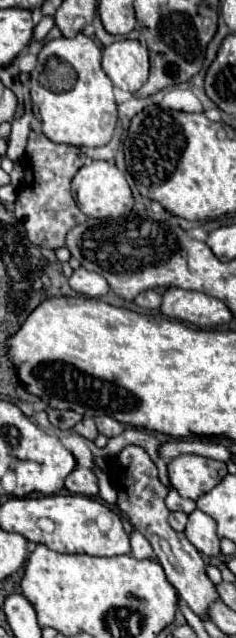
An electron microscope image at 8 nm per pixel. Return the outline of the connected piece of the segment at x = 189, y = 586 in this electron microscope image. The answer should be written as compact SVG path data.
M129 446L117 456L115 470L125 472L123 484L129 484L129 482L133 484L133 488L117 488L119 510L129 518L133 528L139 530L151 542L151 546L159 558L159 564L163 566L165 574L167 574L167 580L175 586L179 596L189 604L189 608L197 616L207 616L209 604L219 600L219 594L215 590L215 584L205 574L205 562L203 562L201 554L197 552L197 548L185 538L183 532L175 532L167 522L167 518L169 518L169 510L165 506L167 488L159 482L155 464L151 462L151 458L147 456L147 452L143 448Z

